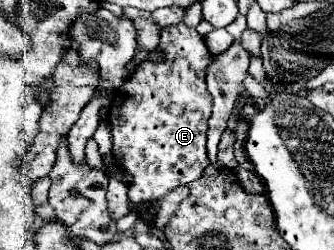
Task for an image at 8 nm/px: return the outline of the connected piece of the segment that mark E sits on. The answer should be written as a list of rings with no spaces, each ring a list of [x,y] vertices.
[[[177,23],[177,27],[163,27],[159,47],[167,53],[167,61],[143,61],[113,93],[107,113],[113,133],[113,157],[121,169],[133,175],[133,181],[129,183],[129,199],[133,203],[155,201],[167,195],[171,189],[199,179],[203,175],[203,169],[209,165],[205,141],[213,101],[205,87],[205,67],[209,65],[211,53],[195,27],[189,27],[185,23]]]

